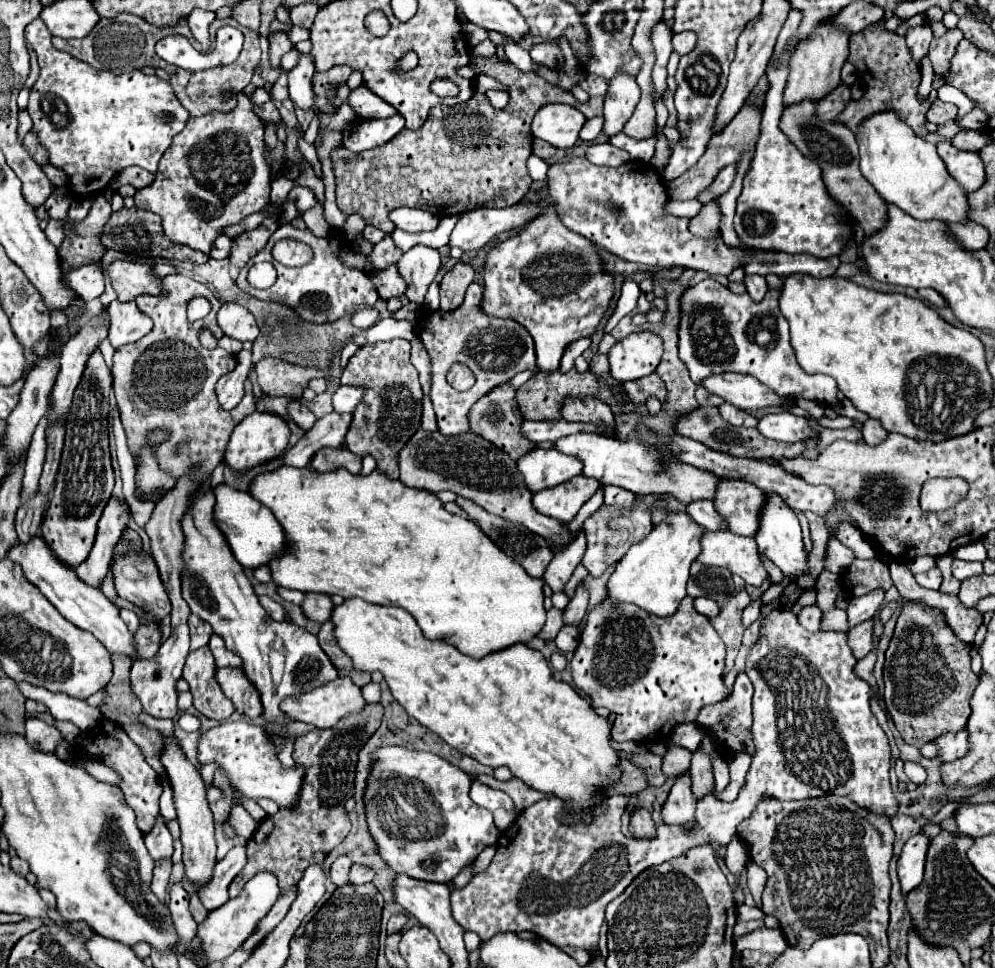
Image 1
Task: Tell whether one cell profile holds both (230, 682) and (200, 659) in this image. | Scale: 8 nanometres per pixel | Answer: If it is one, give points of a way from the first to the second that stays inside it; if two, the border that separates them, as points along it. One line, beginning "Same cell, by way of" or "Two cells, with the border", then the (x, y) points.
Two cells, with the border (218, 667), (215, 672), (217, 682), (221, 685), (225, 696), (233, 703), (236, 711)

